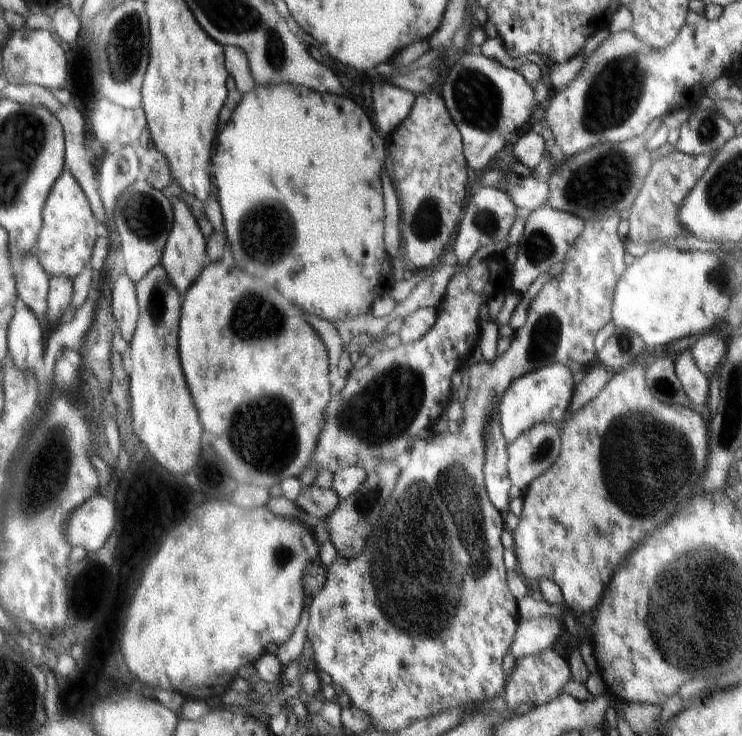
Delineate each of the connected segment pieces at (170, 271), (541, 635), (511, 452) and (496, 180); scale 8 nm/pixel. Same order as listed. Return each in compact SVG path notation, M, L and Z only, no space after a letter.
M174 199L172 204L175 222L162 254L161 265L166 270L172 286L176 288L176 291L183 299L186 292L192 287L192 284L200 277L202 270L212 261L206 254L207 241L202 235L199 224L196 224L190 208L184 201L179 199Z
M542 616L534 620L520 619L516 635L507 654L512 654L519 661L524 656L532 656L554 648L559 644L563 632L566 631L560 619L554 616Z
M561 424L532 426L507 444L508 478L522 490L550 468L561 452Z
M512 168L506 174L502 174L498 170L484 172L480 181L484 187L497 188L506 192L512 198L514 206L523 213L539 210L546 205L546 200L548 200L549 187L546 182L542 182L532 175L518 176Z

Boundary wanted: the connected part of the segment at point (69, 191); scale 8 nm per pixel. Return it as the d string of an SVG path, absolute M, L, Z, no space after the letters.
M66 170L54 182L44 210L42 210L42 228L38 232L35 256L48 277L68 276L71 280L84 270L92 258L94 242L101 233L97 219L91 212L90 204L76 180Z

